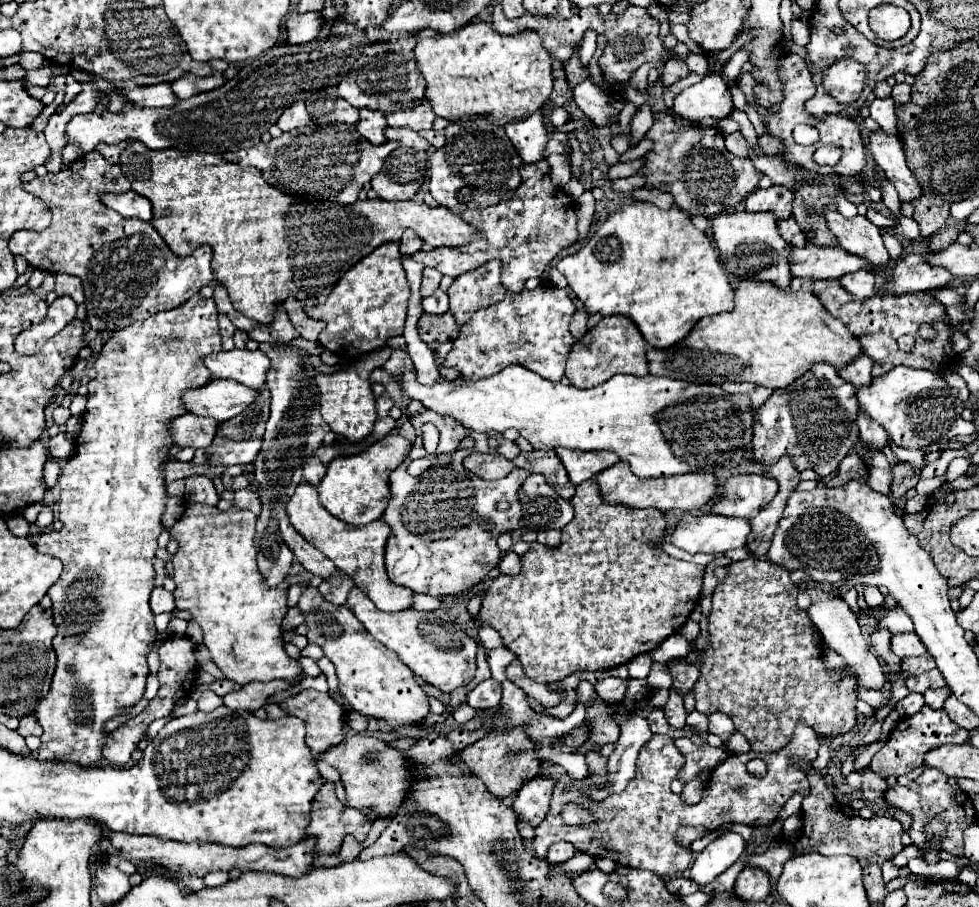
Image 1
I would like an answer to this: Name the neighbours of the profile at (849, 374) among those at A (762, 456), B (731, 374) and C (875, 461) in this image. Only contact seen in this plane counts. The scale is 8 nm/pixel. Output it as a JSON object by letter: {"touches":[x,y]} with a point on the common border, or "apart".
{"A":{"touches":[846,380]},"B":{"touches":[851,361]},"C":"apart"}

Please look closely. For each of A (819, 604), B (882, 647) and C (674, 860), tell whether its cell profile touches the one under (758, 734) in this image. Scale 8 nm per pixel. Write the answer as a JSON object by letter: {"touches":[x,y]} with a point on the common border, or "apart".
{"A":{"touches":[814,626]},"B":"apart","C":{"touches":[791,738]}}

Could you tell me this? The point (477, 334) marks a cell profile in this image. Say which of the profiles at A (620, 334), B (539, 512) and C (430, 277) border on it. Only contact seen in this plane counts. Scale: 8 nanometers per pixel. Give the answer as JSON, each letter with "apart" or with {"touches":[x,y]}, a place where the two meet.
{"A":{"touches":[567,357]},"B":"apart","C":"apart"}

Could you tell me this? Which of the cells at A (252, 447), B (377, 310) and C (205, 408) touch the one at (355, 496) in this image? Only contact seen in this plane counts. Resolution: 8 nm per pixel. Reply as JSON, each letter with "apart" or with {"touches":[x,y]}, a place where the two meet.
{"A":"apart","B":"apart","C":"apart"}

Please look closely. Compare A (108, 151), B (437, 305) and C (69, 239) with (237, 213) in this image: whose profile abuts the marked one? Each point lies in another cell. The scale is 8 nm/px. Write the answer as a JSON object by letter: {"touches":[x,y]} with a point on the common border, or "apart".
{"A":{"touches":[122,152]},"B":"apart","C":{"touches":[190,254]}}

